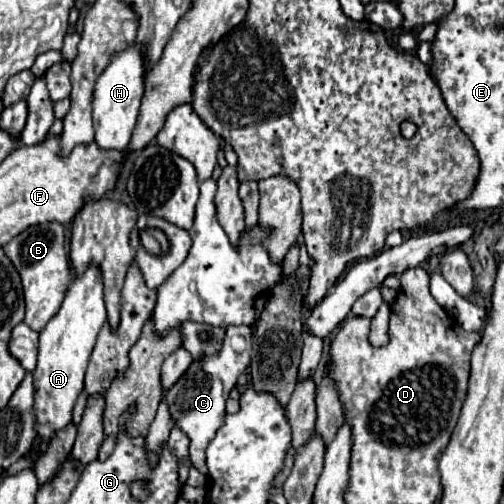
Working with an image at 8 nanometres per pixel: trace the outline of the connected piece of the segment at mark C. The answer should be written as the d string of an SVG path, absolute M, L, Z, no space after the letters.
M228 327L220 355L216 355L216 359L192 363L190 369L164 395L164 401L172 415L172 423L182 433L186 433L186 437L190 439L190 457L192 457L194 467L202 475L208 473L206 447L208 447L212 435L216 435L218 427L224 425L226 399L228 399L230 389L234 387L238 375L246 371L250 357L252 357L252 329L250 327Z

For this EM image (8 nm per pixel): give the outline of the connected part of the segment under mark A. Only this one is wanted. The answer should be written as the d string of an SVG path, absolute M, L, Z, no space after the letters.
M88 267L88 271L80 279L74 279L70 283L60 311L50 319L50 323L40 333L38 363L36 363L36 371L34 371L34 389L36 389L34 391L34 413L36 413L36 427L34 429L36 429L38 445L32 447L30 453L26 453L26 459L32 461L32 469L34 469L34 463L48 451L56 433L60 429L64 429L68 423L72 423L72 411L74 411L76 399L84 387L84 375L86 375L88 359L90 359L90 353L96 345L96 337L98 337L104 323L106 323L106 309L104 309L104 295L102 295L102 277L100 277L98 267Z

